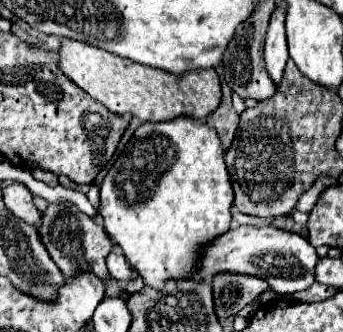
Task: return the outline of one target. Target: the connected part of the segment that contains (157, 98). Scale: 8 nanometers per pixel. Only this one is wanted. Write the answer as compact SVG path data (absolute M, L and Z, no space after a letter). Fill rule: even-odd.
M64 39L60 47L60 69L68 79L82 87L96 101L106 105L112 113L132 113L142 121L172 121L178 117L206 119L218 109L222 101L220 77L214 69L190 71L182 77L172 77L172 73L134 63L130 59L118 57L104 49L92 47L82 41ZM180 83L180 93L178 93Z

